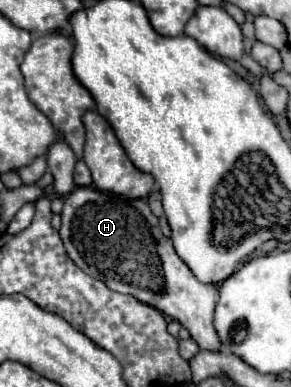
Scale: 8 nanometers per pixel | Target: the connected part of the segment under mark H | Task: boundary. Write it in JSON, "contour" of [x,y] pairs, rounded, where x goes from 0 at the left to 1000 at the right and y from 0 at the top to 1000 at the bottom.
{"contour":[[[275,481],[220,517],[206,610],[234,661],[302,713],[351,724],[392,755],[447,760],[612,827],[687,904],[756,910],[770,899],[729,837],[749,775],[742,739],[687,729],[639,677],[625,677],[591,620],[550,599],[543,563],[502,517],[440,517],[316,481]]]}

